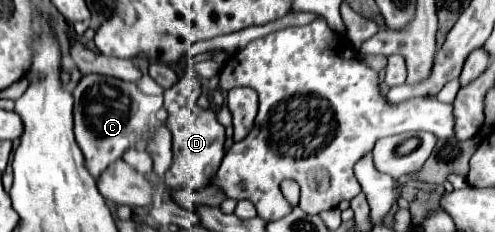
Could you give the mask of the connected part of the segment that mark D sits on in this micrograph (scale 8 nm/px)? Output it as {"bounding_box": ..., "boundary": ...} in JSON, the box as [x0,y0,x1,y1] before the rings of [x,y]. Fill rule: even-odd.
{"bounding_box":[164,69,224,189],"boundary":[[[190,69],[178,83],[164,91],[164,109],[168,111],[166,127],[172,133],[172,165],[166,171],[166,185],[174,189],[204,189],[208,181],[218,171],[224,157],[224,127],[220,125],[216,111],[198,107],[198,97],[202,89]]]}

